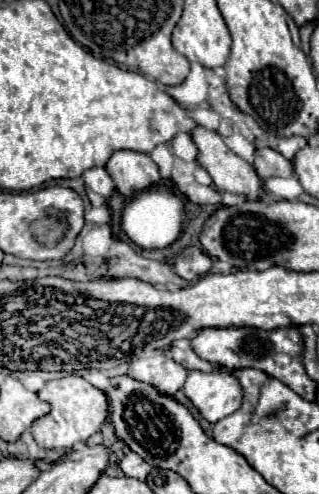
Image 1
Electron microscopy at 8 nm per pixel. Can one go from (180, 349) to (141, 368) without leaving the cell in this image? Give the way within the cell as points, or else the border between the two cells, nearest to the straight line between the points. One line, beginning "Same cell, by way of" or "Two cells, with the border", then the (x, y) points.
Two cells, with the border (166, 352), (173, 360), (175, 360), (175, 362), (182, 364), (185, 368), (187, 368), (187, 370), (190, 371)

